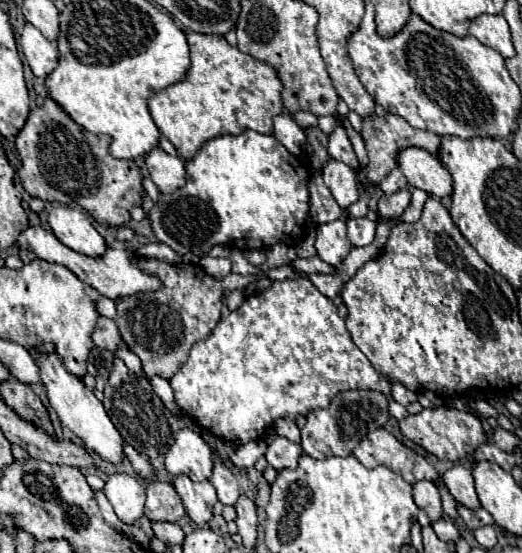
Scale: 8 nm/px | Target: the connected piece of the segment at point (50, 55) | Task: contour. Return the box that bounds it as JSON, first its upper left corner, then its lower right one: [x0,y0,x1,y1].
[21,24,59,78]

